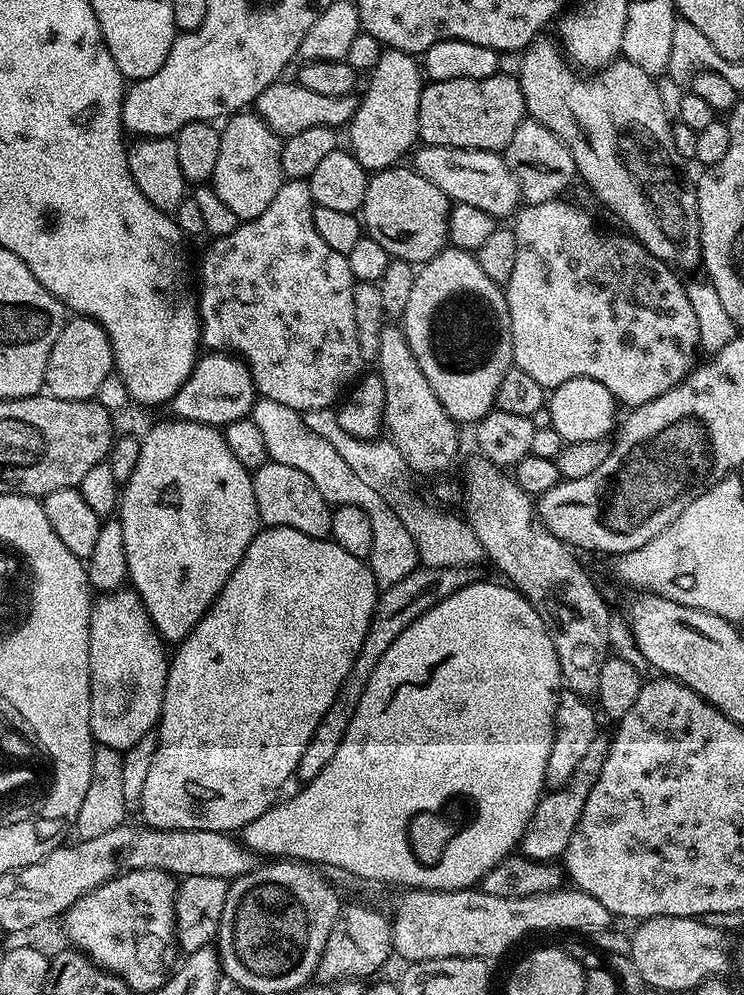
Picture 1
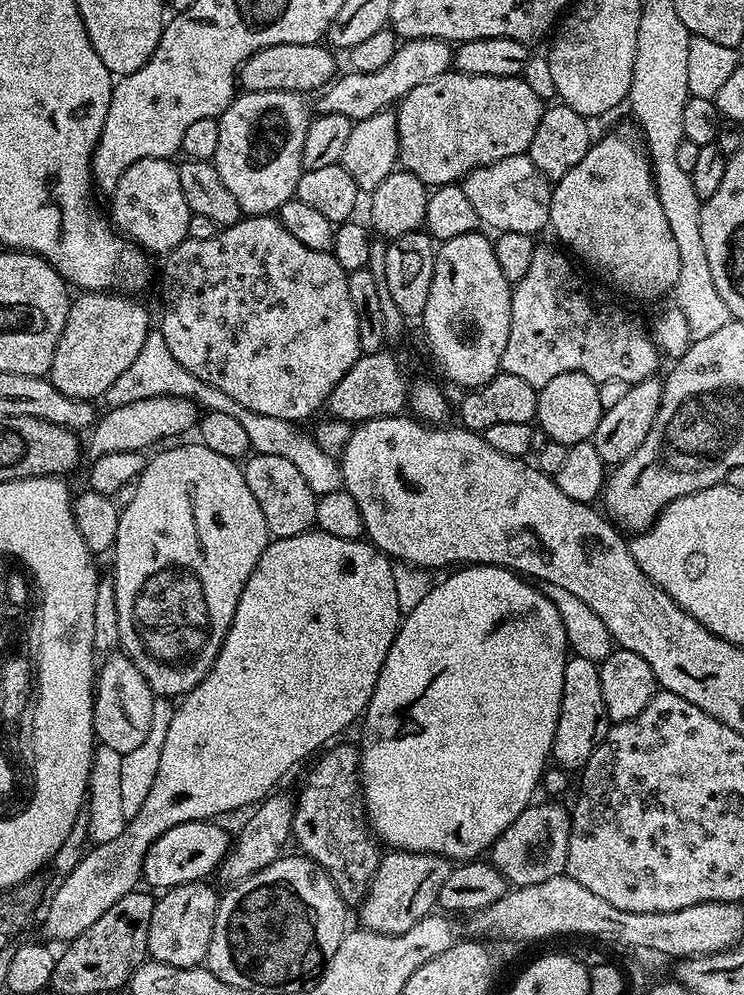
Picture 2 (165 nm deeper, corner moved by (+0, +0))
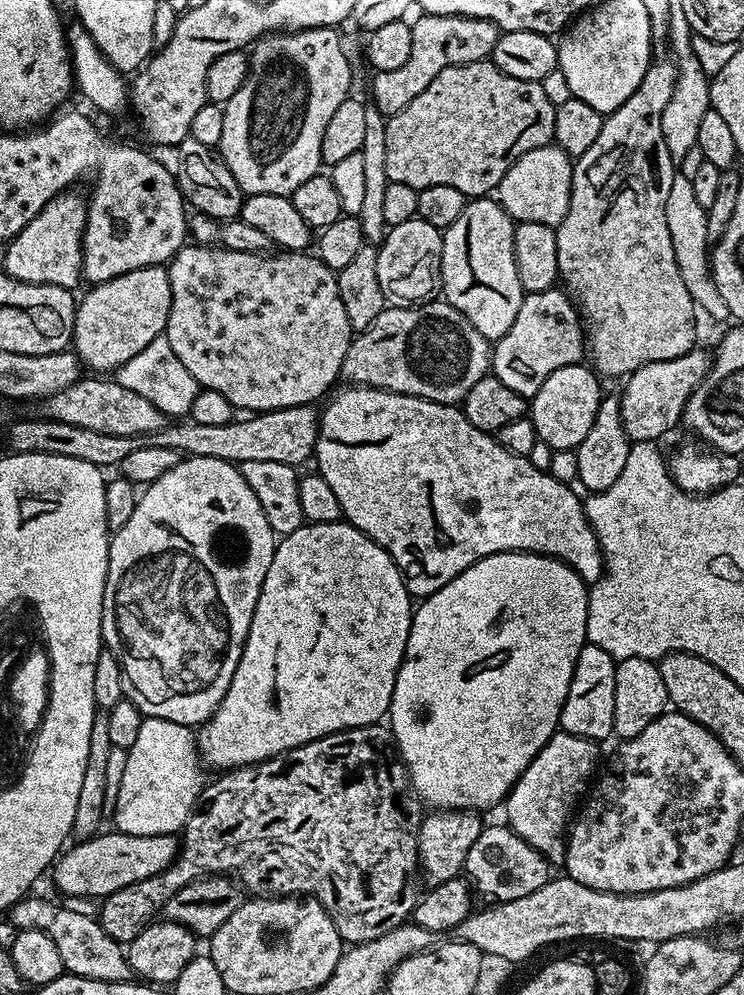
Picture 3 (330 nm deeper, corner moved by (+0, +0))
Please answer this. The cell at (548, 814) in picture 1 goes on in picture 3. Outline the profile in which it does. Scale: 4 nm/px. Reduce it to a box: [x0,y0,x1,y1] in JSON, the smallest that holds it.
[464,826,550,904]

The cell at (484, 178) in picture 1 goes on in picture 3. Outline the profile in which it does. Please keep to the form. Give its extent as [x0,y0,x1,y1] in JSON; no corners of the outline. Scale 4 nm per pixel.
[494,143,573,228]

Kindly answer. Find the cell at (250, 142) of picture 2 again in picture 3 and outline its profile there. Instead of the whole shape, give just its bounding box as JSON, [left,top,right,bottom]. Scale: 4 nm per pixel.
[218,28,352,196]

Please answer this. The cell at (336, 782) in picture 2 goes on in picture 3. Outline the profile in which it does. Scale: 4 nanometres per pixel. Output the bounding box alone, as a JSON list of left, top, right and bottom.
[98,723,418,946]

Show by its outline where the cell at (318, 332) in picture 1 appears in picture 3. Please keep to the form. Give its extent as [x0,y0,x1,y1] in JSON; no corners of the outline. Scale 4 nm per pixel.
[166,242,354,414]

